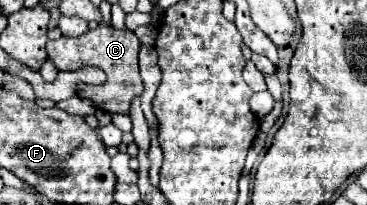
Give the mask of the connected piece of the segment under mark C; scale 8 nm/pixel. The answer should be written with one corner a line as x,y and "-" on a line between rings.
99,24
95,30
87,30
79,38
61,36
59,40
49,40
47,42
47,54
55,62
57,70
75,72
77,68
87,66
87,64
103,68
107,74
107,82
101,86
81,84
77,88
79,96
91,98
99,110
105,110
109,114
129,114
131,100
135,96
143,94
143,80
139,76
139,64
137,64
139,62
137,60
139,46
141,46
141,42
133,32
113,28
111,24

